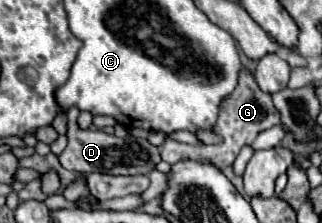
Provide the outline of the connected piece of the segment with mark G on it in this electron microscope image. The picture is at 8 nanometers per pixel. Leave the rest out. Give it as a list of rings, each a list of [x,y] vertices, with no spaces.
[[[242,67],[240,75],[238,75],[238,85],[222,101],[222,107],[220,107],[220,113],[218,113],[218,121],[212,127],[212,131],[216,135],[220,135],[222,143],[216,143],[216,145],[186,145],[186,143],[178,143],[178,141],[166,137],[166,143],[160,147],[162,159],[168,161],[170,165],[174,165],[178,161],[184,161],[184,159],[190,159],[190,161],[208,161],[208,163],[216,165],[218,169],[224,169],[224,167],[228,167],[228,165],[234,163],[238,151],[244,145],[252,145],[252,141],[256,139],[256,135],[262,133],[262,131],[266,131],[266,129],[270,129],[272,125],[278,125],[278,111],[272,105],[272,95],[260,91],[258,83],[254,81],[254,75],[246,67]]]

